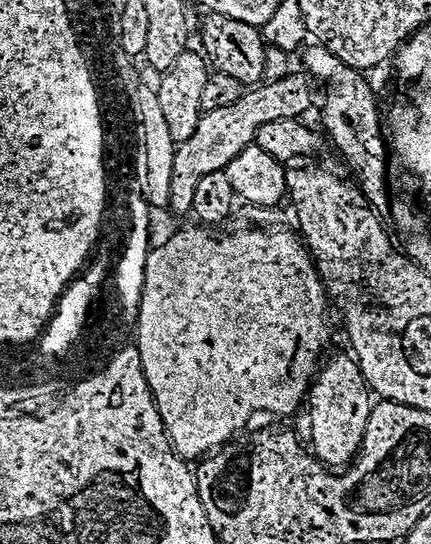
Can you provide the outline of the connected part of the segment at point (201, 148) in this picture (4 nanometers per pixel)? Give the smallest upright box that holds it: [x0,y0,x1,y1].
[168,75,310,213]

